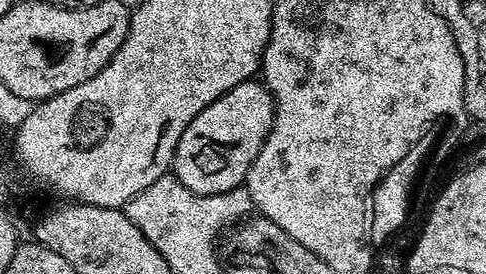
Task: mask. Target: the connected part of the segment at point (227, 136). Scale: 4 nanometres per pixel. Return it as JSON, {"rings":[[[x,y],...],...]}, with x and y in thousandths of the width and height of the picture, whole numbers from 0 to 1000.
{"rings":[[[514,288],[475,318],[442,376],[418,391],[393,449],[385,449],[385,478],[368,493],[368,522],[360,536],[360,566],[352,606],[352,631],[377,668],[389,697],[403,712],[459,712],[504,672],[508,624],[516,624],[516,595],[537,562],[541,522],[562,460],[562,350],[535,292]]]}

